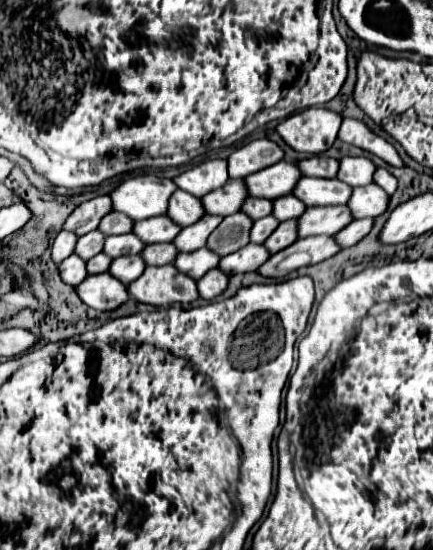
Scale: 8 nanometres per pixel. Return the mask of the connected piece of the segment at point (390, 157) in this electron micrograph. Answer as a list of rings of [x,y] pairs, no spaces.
[[[343,119],[339,135],[337,135],[343,143],[355,145],[363,151],[369,151],[377,157],[381,157],[385,163],[389,163],[391,167],[403,167],[403,161],[399,159],[395,147],[391,143],[387,143],[385,139],[381,139],[379,135],[375,135],[373,131],[369,131],[369,127],[363,121],[357,119]]]

